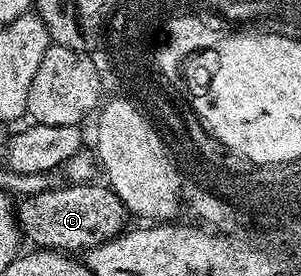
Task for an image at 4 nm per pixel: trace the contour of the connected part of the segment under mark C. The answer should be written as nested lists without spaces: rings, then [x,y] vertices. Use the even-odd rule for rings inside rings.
[[[61,183],[51,191],[24,198],[16,206],[17,223],[26,242],[58,251],[88,251],[118,237],[126,228],[125,204],[108,184]]]

